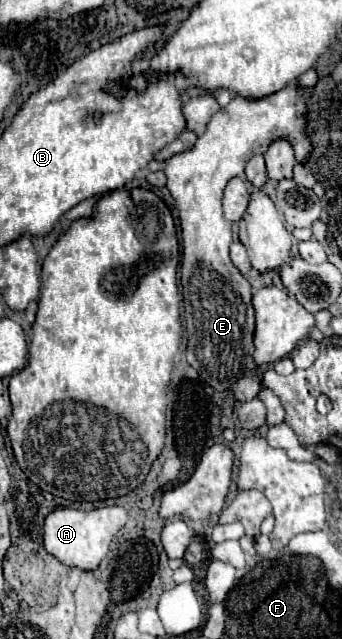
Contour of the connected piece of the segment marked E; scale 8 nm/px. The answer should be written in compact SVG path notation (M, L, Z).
M287 86L277 94L271 94L261 100L245 100L235 96L225 108L221 108L213 120L207 124L203 136L197 138L195 146L187 152L175 154L165 162L167 190L175 198L175 206L179 210L181 222L181 240L183 240L183 256L181 256L181 284L183 284L183 300L185 300L185 326L187 326L187 362L201 374L201 378L211 384L215 390L233 390L239 402L253 400L263 388L257 382L257 366L253 362L253 306L251 306L251 284L241 276L241 272L231 264L229 246L233 238L231 224L223 218L221 198L227 182L235 176L243 176L243 168L253 154L263 154L269 144L277 138L289 138L293 142L295 158L304 162L311 154L311 142L305 134L305 116L307 116L307 100L311 88Z

